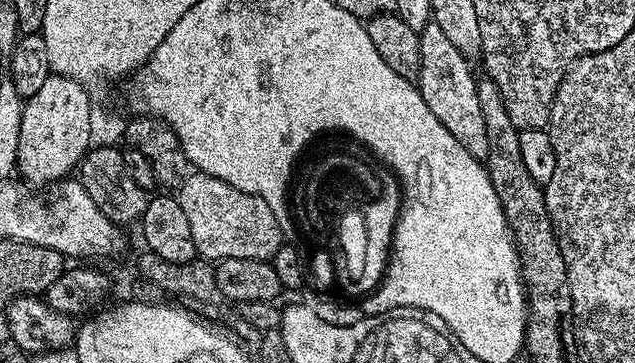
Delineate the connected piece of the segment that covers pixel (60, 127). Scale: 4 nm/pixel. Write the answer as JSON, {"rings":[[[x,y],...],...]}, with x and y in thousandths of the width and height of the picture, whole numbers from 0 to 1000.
{"rings":[[[82,198],[76,220],[57,251],[57,264],[39,273],[31,331],[31,397],[28,399],[27,477],[36,479],[54,512],[77,515],[90,507],[106,485],[118,477],[120,460],[134,433],[137,413],[143,410],[140,391],[140,314],[145,273],[135,240],[120,220],[104,212],[102,201]]]}

